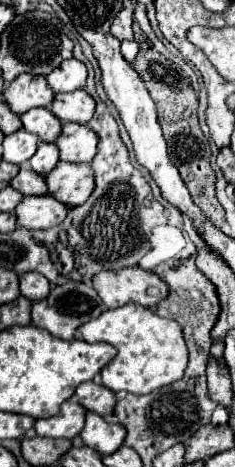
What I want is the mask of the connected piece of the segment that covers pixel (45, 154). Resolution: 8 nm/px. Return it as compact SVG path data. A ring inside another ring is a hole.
M40 143L36 153L30 159L30 167L46 177L58 163L58 147L54 143Z

